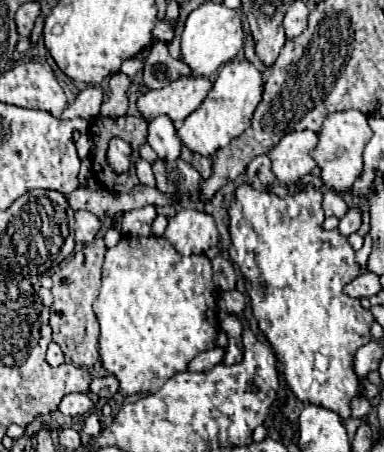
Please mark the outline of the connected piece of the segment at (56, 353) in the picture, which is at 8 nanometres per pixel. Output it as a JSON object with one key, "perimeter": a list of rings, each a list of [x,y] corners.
{"perimeter":[[[51,342],[49,348],[47,348],[47,362],[51,366],[61,366],[63,364],[63,352],[55,342]]]}

